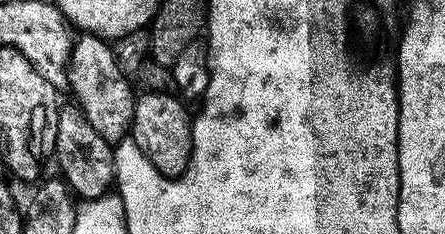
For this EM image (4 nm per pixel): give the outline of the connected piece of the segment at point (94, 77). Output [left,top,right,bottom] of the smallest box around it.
[69,34,137,142]

